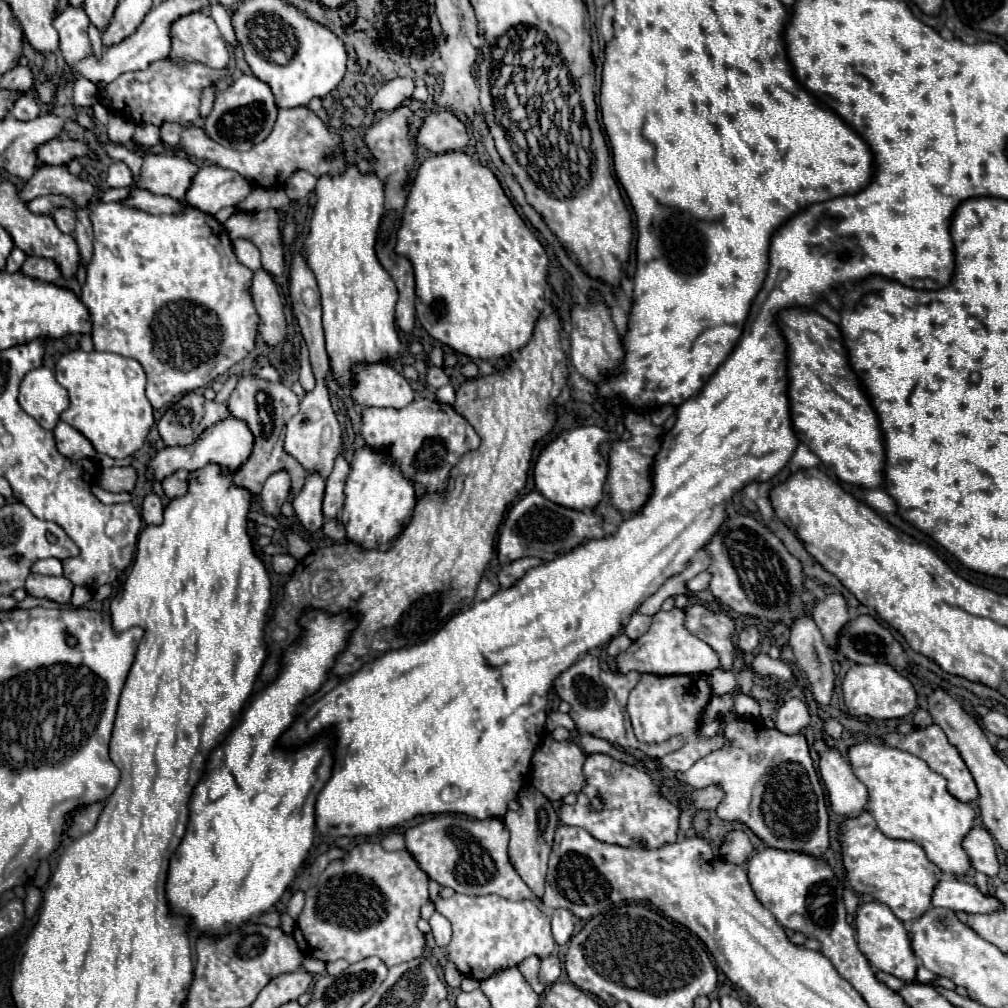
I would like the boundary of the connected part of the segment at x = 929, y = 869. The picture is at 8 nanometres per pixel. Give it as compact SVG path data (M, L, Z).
M866 810L840 822L838 840L842 846L846 878L854 892L872 894L878 902L886 904L902 922L912 922L930 908L932 890L940 882L942 870L928 860L926 852L916 842L886 838Z

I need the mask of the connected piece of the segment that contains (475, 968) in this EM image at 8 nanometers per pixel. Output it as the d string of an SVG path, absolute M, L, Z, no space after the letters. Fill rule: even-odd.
M456 894L452 898L438 898L434 902L436 910L440 914L444 914L450 924L452 924L452 940L440 948L440 946L434 946L434 958L438 960L438 964L444 968L446 962L452 962L456 966L458 972L462 972L462 976L468 976L468 978L474 978L478 982L490 978L494 972L500 972L502 968L512 968L512 966L518 966L524 958L528 956L538 956L538 958L546 958L554 952L556 948L556 942L552 938L552 932L550 932L550 916L544 914L536 902L532 900L520 900L520 902L512 902L512 900L506 900L502 896L496 896L496 894L490 894L490 896L466 896L466 894Z

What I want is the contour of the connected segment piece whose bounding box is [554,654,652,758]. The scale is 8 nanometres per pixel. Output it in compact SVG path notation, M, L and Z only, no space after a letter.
M586 654L584 658L580 658L574 666L570 666L566 672L562 672L556 678L554 688L556 688L558 696L572 706L568 714L574 720L578 732L592 734L596 738L604 738L624 750L644 752L652 758L652 748L637 740L635 734L632 733L630 720L626 713L628 694L636 686L638 678L640 678L640 674L636 674L636 672L628 672L626 676L604 672L600 668L598 658L592 654Z

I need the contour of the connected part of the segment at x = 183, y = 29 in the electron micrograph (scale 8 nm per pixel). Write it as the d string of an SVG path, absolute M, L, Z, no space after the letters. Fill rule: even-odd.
M190 12L174 20L170 38L172 50L168 60L184 64L198 62L216 70L226 66L230 60L218 26L204 12Z

